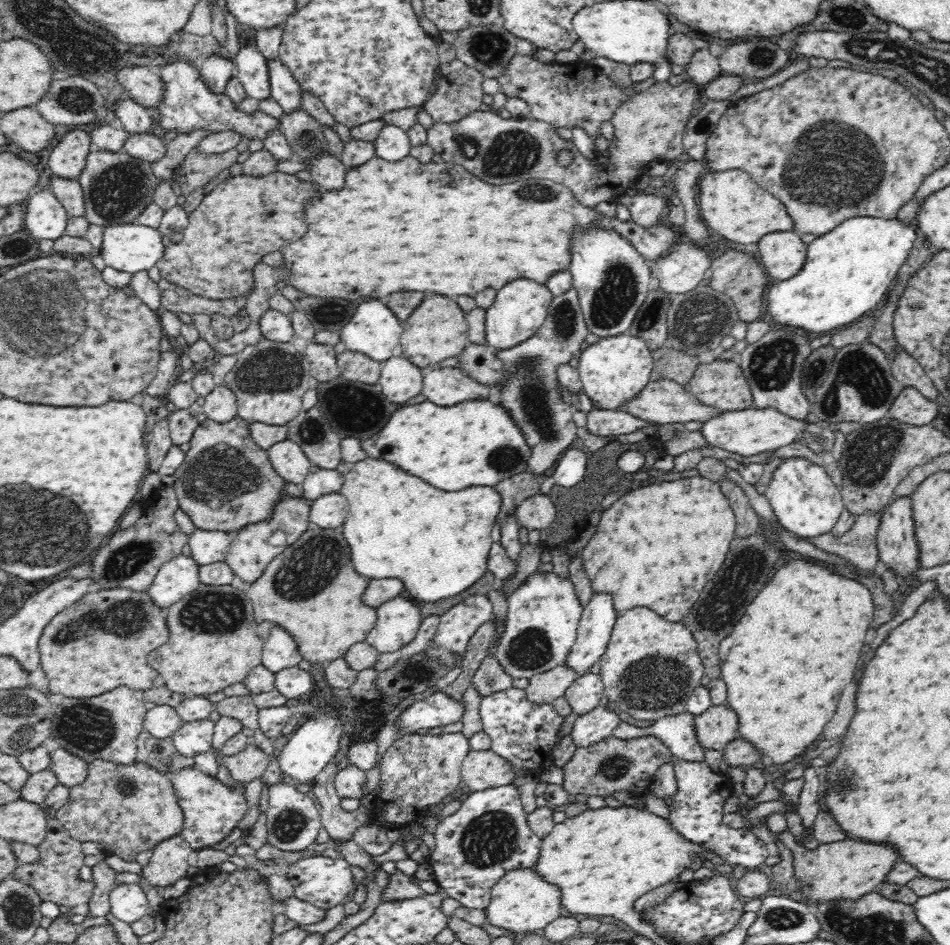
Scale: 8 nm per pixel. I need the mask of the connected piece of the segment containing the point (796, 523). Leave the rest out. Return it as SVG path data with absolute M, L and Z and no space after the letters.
M790 458L780 464L764 494L778 525L804 540L830 533L846 510L842 495L826 474L825 468L811 464L804 458Z

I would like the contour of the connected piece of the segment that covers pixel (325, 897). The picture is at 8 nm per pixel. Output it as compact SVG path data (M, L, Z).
M328 856L302 857L290 866L287 877L294 887L294 894L301 901L306 901L322 910L338 906L346 900L348 892L354 886L352 871L344 858L330 858Z

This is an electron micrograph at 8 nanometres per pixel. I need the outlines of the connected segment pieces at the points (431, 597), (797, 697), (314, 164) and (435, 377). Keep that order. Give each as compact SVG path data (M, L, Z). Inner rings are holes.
M366 458L356 462L344 475L341 494L349 503L342 526L350 547L354 568L364 578L396 578L403 583L404 596L418 604L436 603L460 595L488 571L487 562L493 545L491 532L501 511L502 497L493 487L476 486L464 492L440 492L416 476L408 476L384 460Z
M797 559L796 562L790 562L786 566L782 566L774 578L772 584L768 584L756 598L754 602L748 606L744 618L740 620L740 624L734 626L732 634L729 634L719 644L720 670L721 679L726 685L726 705L736 712L739 728L738 738L752 743L752 747L756 747L756 751L760 753L757 765L759 767L765 764L784 764L794 760L794 758L806 754L811 748L815 747L818 736L822 734L824 726L828 724L828 720L832 720L836 706L840 702L840 696L844 692L844 688L852 682L856 666L858 666L858 658L860 658L860 650L864 646L864 638L866 632L870 628L874 620L874 605L872 604L872 594L866 586L862 586L854 580L845 578L835 572L832 573L828 567L820 563L808 559Z
M326 152L314 157L309 164L312 180L324 190L340 190L344 186L348 168L340 158L335 158Z
M439 366L424 376L421 393L431 403L451 407L469 400L488 400L491 387L474 380L460 366Z

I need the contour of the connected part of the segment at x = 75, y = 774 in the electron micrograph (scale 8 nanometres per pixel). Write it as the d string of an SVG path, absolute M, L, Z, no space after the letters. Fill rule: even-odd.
M62 747L49 753L49 755L49 768L54 771L60 784L67 787L76 786L86 777L86 766L88 762L83 758L74 756L74 754Z

